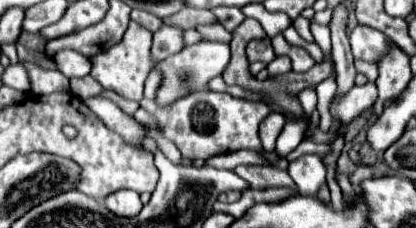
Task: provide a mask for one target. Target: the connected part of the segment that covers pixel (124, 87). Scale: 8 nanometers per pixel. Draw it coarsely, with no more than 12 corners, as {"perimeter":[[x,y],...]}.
{"perimeter":[[131,21],[123,39],[89,57],[91,77],[143,99],[155,65],[151,31]]}

